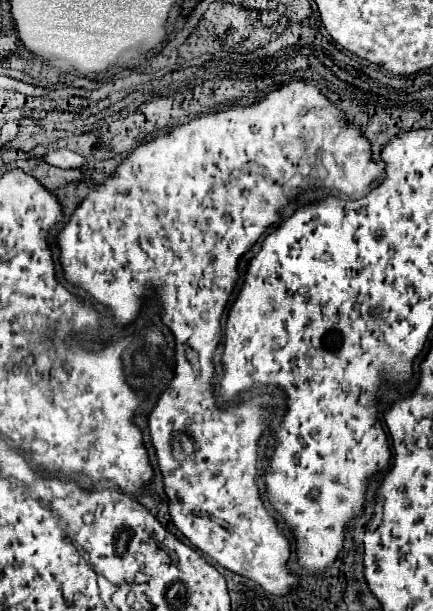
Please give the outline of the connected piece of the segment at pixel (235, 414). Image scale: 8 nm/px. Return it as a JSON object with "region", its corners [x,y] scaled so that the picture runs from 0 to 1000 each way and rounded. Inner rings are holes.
{"region":[[[665,134],[651,144],[642,144],[637,151],[628,151],[619,160],[610,160],[605,167],[573,173],[573,177],[527,177],[517,183],[503,187],[480,187],[471,190],[471,196],[439,196],[434,209],[402,209],[393,219],[356,226],[351,232],[314,242],[263,282],[259,291],[249,291],[236,304],[226,304],[217,314],[208,314],[208,321],[176,340],[176,347],[166,350],[162,363],[134,380],[134,403],[139,403],[139,429],[148,435],[148,448],[152,458],[194,471],[212,488],[222,488],[226,494],[236,494],[240,501],[259,504],[268,527],[277,530],[296,530],[314,520],[328,494],[337,484],[351,484],[356,475],[365,475],[365,494],[374,504],[374,524],[379,530],[402,543],[406,553],[406,615],[393,625],[393,632],[383,635],[383,642],[370,648],[360,668],[346,674],[346,714],[351,714],[351,727],[360,733],[360,746],[365,746],[365,759],[379,779],[379,799],[393,818],[393,845],[402,861],[457,897],[467,900],[476,910],[485,910],[490,917],[499,917],[508,926],[559,939],[577,949],[591,949],[610,966],[619,966],[624,972],[661,972],[679,956],[684,956],[684,943],[674,943],[661,930],[661,917],[670,910],[670,894],[665,884],[656,881],[656,874],[637,864],[637,851],[619,841],[619,835],[605,825],[605,815],[596,809],[596,795],[591,795],[591,723],[596,714],[610,704],[610,681],[624,671],[619,664],[619,648],[591,648],[577,658],[554,658],[550,664],[531,664],[531,668],[503,668],[499,655],[494,655],[494,632],[490,632],[490,583],[494,573],[503,566],[503,556],[513,553],[513,537],[508,537],[508,514],[522,504],[522,494],[531,488],[531,478],[540,471],[540,462],[550,455],[550,426],[591,399],[591,393],[614,380],[614,373],[624,373],[651,337],[665,334],[665,327],[674,327],[674,321],[684,321],[684,314],[693,311],[684,301],[693,298],[688,291],[697,291],[697,301],[707,301],[707,295],[716,295],[716,285],[725,282],[725,268],[730,268],[730,282],[744,278],[744,304],[748,308],[767,308],[781,311],[790,318],[804,321],[836,321],[850,304],[868,295],[868,265],[859,262],[859,245],[850,229],[836,223],[836,216],[799,200],[799,190],[790,180],[781,180],[758,160],[748,160],[734,144],[707,137],[707,134]]]}

